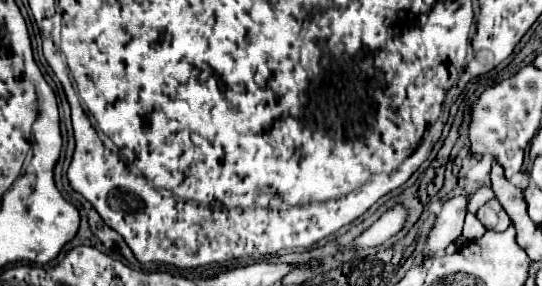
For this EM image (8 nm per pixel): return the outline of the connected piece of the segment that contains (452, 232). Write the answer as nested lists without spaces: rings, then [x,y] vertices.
[[[456,196],[442,206],[432,230],[426,236],[426,244],[422,252],[422,256],[426,256],[426,262],[434,260],[438,252],[446,250],[448,244],[452,244],[462,234],[466,204],[468,204],[468,198]]]

